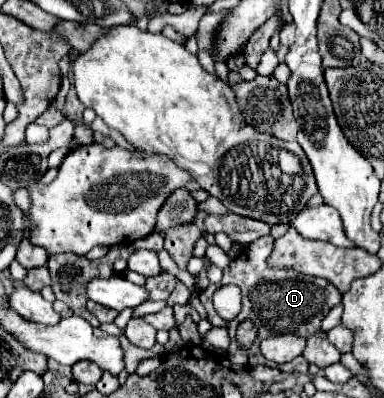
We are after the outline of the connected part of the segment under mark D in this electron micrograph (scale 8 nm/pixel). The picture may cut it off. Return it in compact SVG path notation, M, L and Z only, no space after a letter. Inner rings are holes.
M265 235L265 237L259 237L257 241L253 241L237 259L233 259L231 267L227 267L223 273L223 281L219 285L211 285L207 291L203 291L199 295L203 307L207 309L207 319L215 325L215 327L221 327L221 325L227 325L229 327L229 337L231 337L231 345L227 349L227 359L231 363L241 363L245 365L245 357L247 357L247 363L249 365L257 365L257 363L263 363L263 365L269 365L269 361L261 355L259 351L259 341L267 339L267 337L277 337L277 335L285 335L285 333L295 333L295 335L301 335L301 337L311 337L315 331L319 331L319 325L321 325L321 319L335 307L341 303L341 293L337 287L333 287L329 281L325 279L319 279L319 277L311 277L311 275L301 275L301 273L295 273L295 271L287 271L287 269L271 269L265 259L269 257L271 253L271 247L273 247L273 237L271 235ZM227 283L233 283L241 289L243 293L243 309L241 313L231 321L231 323L225 323L217 311L213 309L213 291L227 285ZM251 317L253 323L259 327L259 337L257 341L251 345L249 351L243 351L237 347L237 341L235 341L235 329L239 325L239 321Z

